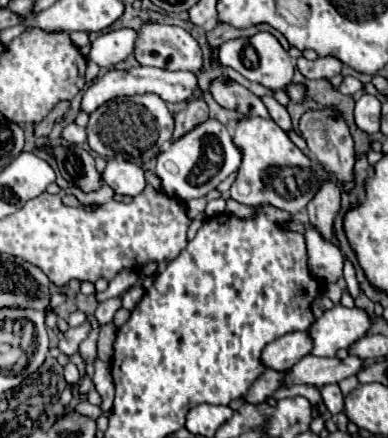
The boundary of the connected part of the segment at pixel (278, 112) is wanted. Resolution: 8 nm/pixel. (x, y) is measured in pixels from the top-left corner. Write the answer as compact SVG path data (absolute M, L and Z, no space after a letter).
M264 96L262 102L266 104L268 112L270 112L270 118L282 128L282 130L290 130L292 128L292 122L290 122L290 116L286 112L286 108L282 104L278 104L272 96Z

